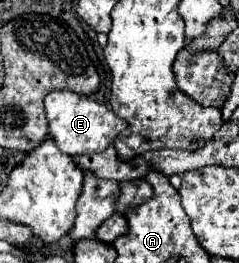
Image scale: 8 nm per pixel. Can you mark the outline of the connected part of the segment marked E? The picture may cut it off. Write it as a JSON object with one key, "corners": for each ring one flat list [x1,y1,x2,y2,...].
{"corners":[[69,89,51,91,45,97,45,113,49,119,49,135,57,141,57,147,67,155,105,151,109,145,113,145,115,137,125,129,125,121,117,117,107,105,97,103,87,95,73,93]]}

